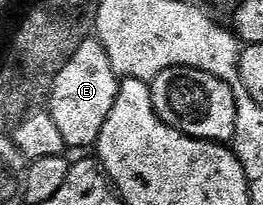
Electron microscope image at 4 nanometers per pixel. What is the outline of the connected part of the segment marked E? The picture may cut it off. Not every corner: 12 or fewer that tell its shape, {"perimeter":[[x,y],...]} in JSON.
{"perimeter":[[97,38],[49,89],[67,149],[97,145],[120,77]]}

